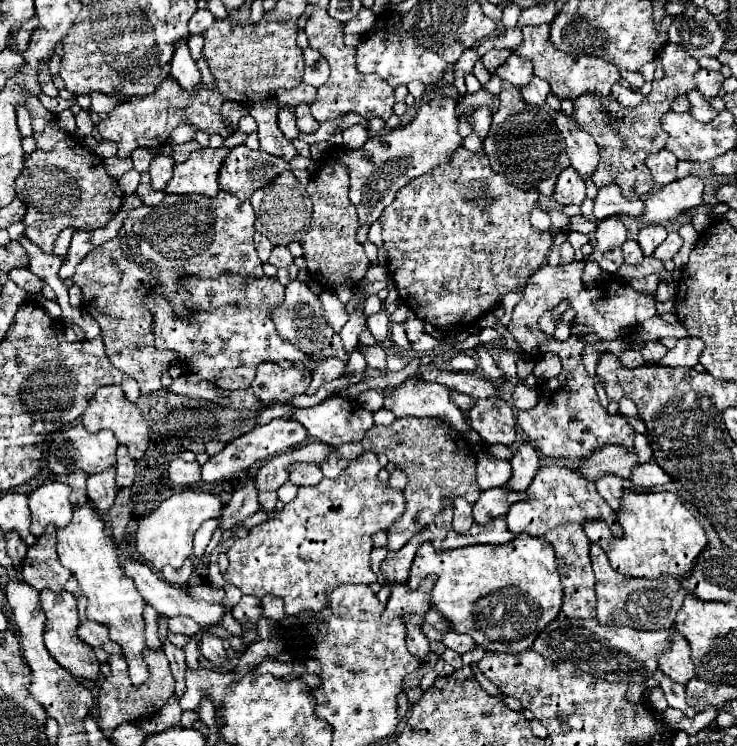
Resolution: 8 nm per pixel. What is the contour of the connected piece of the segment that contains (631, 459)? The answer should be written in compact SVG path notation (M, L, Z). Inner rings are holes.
M605 446L599 452L585 458L579 470L583 476L589 476L589 480L595 482L605 472L629 478L629 472L633 472L637 464L639 458L635 452L627 452L627 448L617 448L617 446Z

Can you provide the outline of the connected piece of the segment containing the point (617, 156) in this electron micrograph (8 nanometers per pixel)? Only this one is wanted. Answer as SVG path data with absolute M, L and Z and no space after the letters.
M665 44L661 52L661 62L663 62L665 76L653 82L653 92L647 96L643 104L635 108L621 106L615 96L593 96L593 92L587 92L585 96L579 96L575 100L573 116L579 128L589 132L599 146L601 160L597 164L597 172L593 172L593 178L591 178L597 188L617 182L619 186L623 186L623 194L629 198L649 196L653 188L653 178L649 176L645 158L665 148L667 136L665 136L665 130L661 128L661 116L671 108L671 102L677 96L697 88L693 84L693 76L699 70L699 62L693 60L683 48L677 48L675 44Z

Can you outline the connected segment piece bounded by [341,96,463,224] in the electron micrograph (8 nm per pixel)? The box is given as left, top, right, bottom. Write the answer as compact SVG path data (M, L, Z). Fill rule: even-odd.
M435 96L419 108L411 124L395 128L383 136L373 136L359 150L345 150L341 154L341 162L349 168L351 176L349 198L357 208L361 224L375 222L385 206L393 202L399 188L407 184L407 180L419 178L421 174L449 164L449 154L463 144L455 106L457 102L453 98Z

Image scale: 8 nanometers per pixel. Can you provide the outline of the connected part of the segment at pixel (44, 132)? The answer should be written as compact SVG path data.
M27 96L25 104L31 104L27 110L33 116L33 138L37 140L37 150L25 158L25 166L15 180L15 192L27 208L23 216L25 236L45 254L53 254L53 244L63 228L73 226L87 232L105 228L121 208L123 192L117 180L107 176L103 160L87 150L79 140L67 136L57 122L49 118L51 114L35 100L37 96Z

